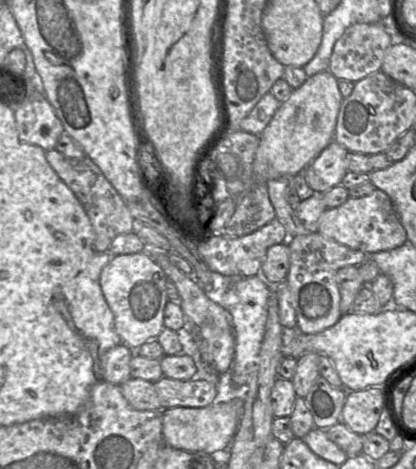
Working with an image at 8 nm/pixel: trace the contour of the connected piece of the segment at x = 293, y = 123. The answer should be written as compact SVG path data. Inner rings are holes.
M329 70L307 77L300 87L293 89L289 97L280 103L260 135L260 143L253 161L254 184L266 184L268 180L276 178L292 178L304 172L321 151L334 140L336 120L342 100L338 79Z

